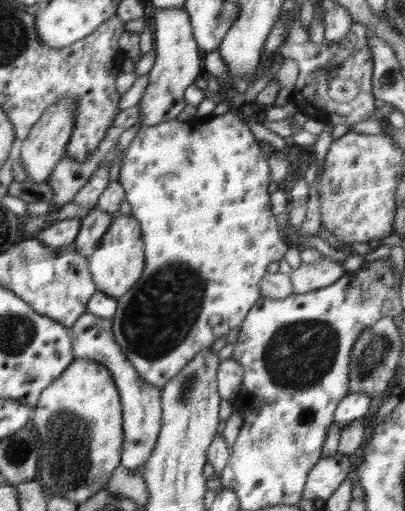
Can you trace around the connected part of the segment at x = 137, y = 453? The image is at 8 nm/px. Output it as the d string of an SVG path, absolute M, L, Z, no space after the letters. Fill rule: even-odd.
M85 311L69 330L69 335L72 353L76 359L95 360L109 369L119 391L122 406L123 446L120 466L127 469L129 473L143 472L146 461L151 457L151 451L155 447L155 441L159 437L159 431L161 431L161 389L148 383L135 372L135 367L131 365L131 361L125 357L121 347L115 341L111 319L100 318L100 316Z

